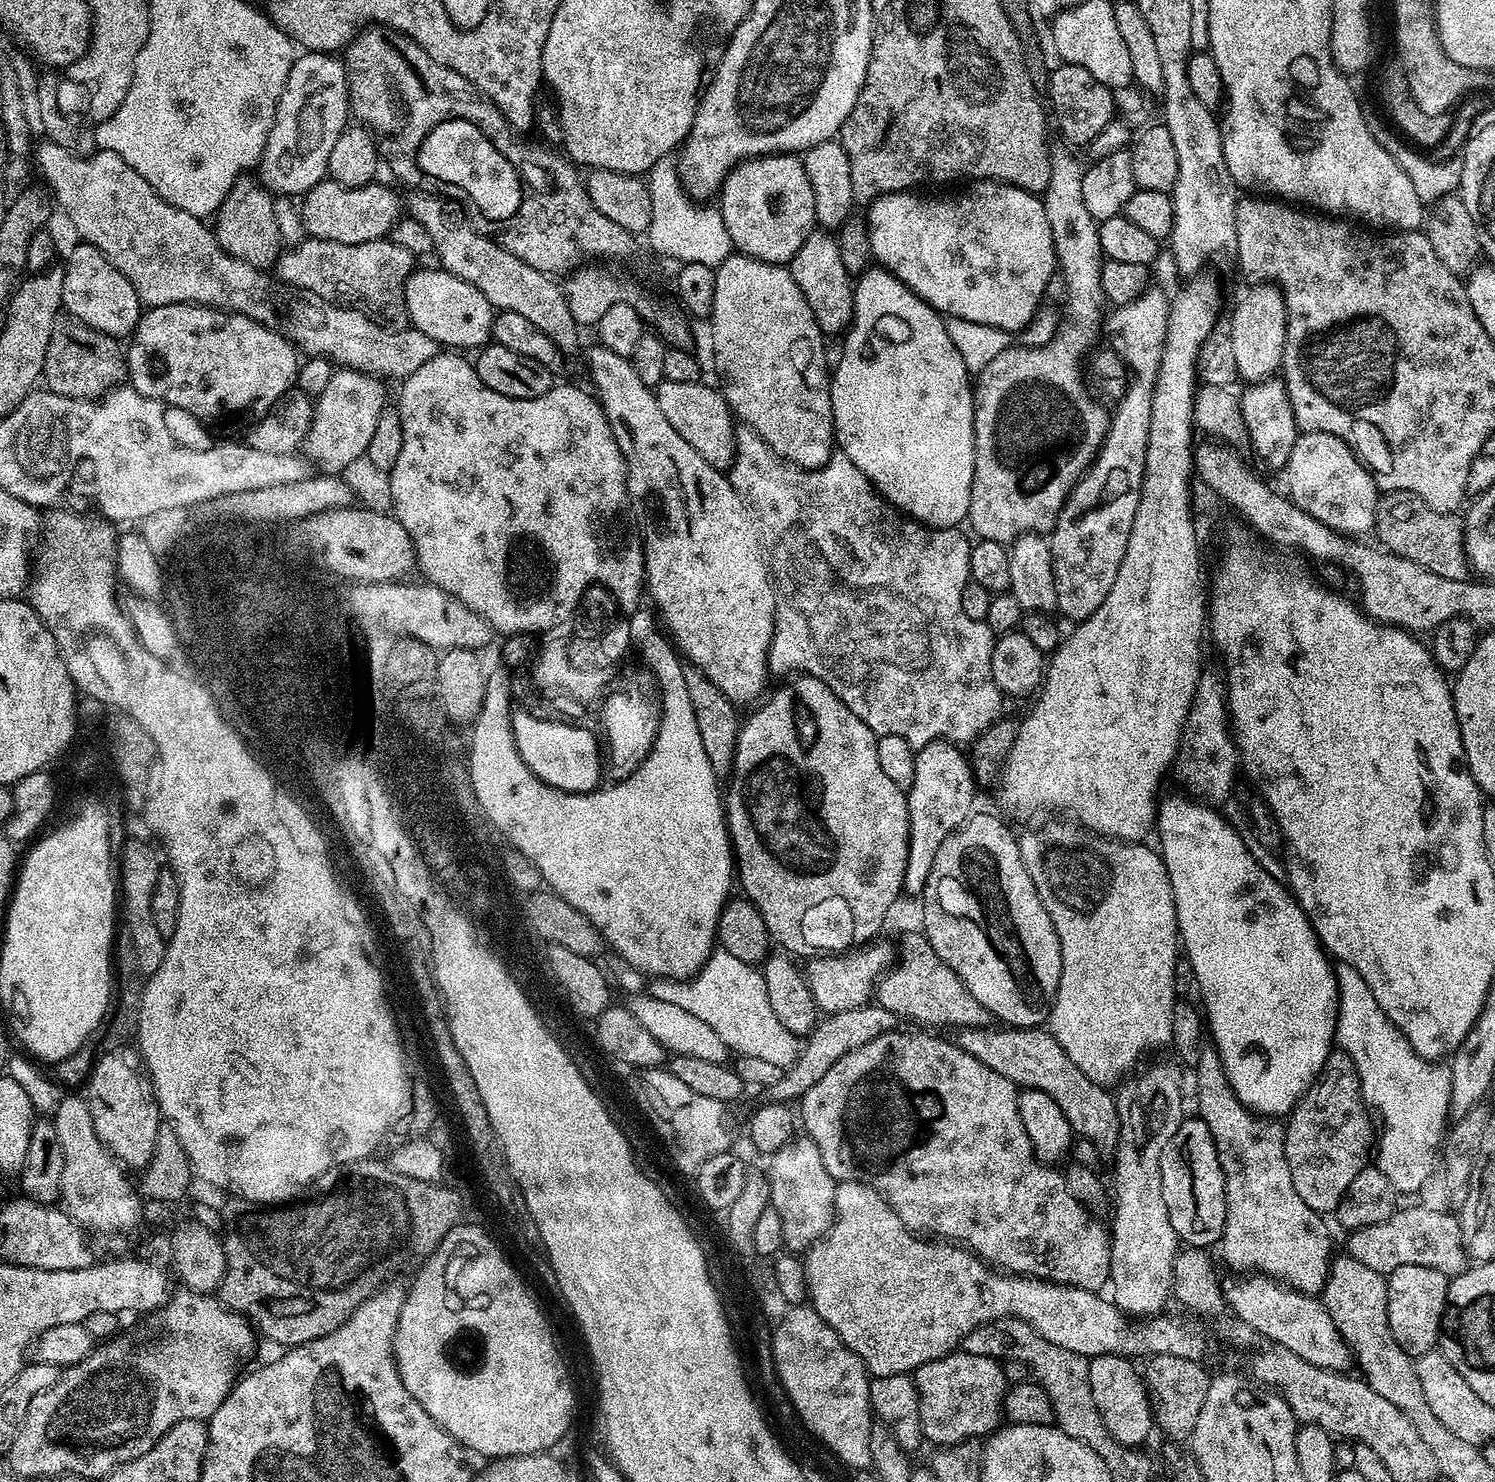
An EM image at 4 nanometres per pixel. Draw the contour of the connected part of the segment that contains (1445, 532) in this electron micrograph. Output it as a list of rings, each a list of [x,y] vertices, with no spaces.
[[[1408,491],[1383,493],[1377,499],[1375,535],[1389,552],[1452,581],[1467,579],[1470,569],[1464,550],[1464,522],[1457,513],[1434,511]]]

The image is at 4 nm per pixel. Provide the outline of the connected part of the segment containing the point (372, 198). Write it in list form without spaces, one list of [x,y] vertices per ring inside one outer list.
[[[325,178],[302,197],[300,220],[309,237],[343,244],[361,244],[383,240],[402,219],[402,196],[381,182],[361,188],[347,188],[338,181]]]

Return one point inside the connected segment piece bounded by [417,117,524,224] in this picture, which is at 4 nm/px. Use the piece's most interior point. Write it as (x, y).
(456, 152)

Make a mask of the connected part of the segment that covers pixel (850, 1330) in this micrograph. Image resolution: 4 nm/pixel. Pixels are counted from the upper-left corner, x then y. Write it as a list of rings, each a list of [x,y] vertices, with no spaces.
[[[842,1180],[836,1185],[836,1216],[832,1219],[832,1226],[824,1235],[824,1239],[817,1240],[811,1248],[807,1249],[806,1255],[802,1260],[804,1266],[804,1275],[808,1281],[808,1296],[810,1297],[810,1306],[824,1321],[840,1335],[842,1342],[864,1363],[872,1376],[889,1376],[890,1374],[912,1374],[917,1368],[921,1368],[926,1362],[934,1362],[938,1358],[948,1356],[951,1352],[957,1351],[963,1345],[966,1334],[970,1334],[978,1326],[986,1322],[994,1322],[1003,1316],[1016,1316],[1019,1320],[1025,1320],[1033,1330],[1046,1342],[1054,1342],[1054,1346],[1062,1346],[1062,1350],[1070,1350],[1074,1354],[1082,1354],[1089,1358],[1101,1356],[1102,1354],[1114,1354],[1115,1356],[1127,1356],[1143,1358],[1161,1356],[1170,1354],[1178,1358],[1190,1358],[1190,1362],[1207,1361],[1207,1356],[1212,1352],[1213,1337],[1203,1332],[1202,1329],[1187,1324],[1184,1320],[1170,1320],[1166,1315],[1159,1318],[1152,1318],[1147,1321],[1145,1328],[1135,1328],[1133,1321],[1125,1316],[1111,1299],[1100,1297],[1099,1291],[1091,1288],[1071,1288],[1068,1284],[1053,1284],[1046,1280],[1037,1280],[1031,1276],[1017,1276],[1015,1274],[1005,1274],[984,1263],[975,1252],[968,1251],[963,1246],[957,1246],[952,1242],[937,1242],[932,1238],[925,1238],[917,1234],[912,1229],[907,1228],[898,1218],[898,1214],[892,1207],[885,1202],[879,1194],[868,1185],[864,1185],[857,1180]]]

